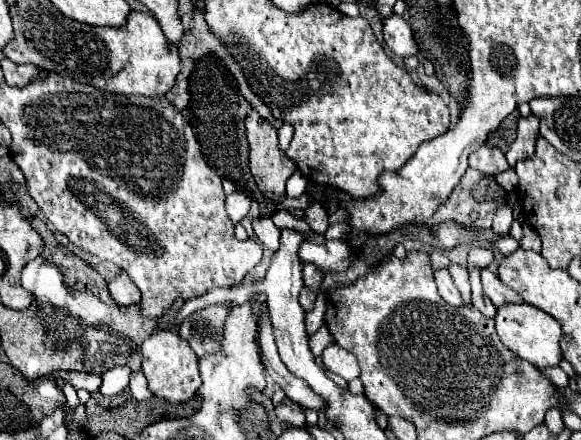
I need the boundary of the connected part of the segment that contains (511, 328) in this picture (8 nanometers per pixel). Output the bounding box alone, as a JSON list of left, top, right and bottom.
[495,303,563,369]

